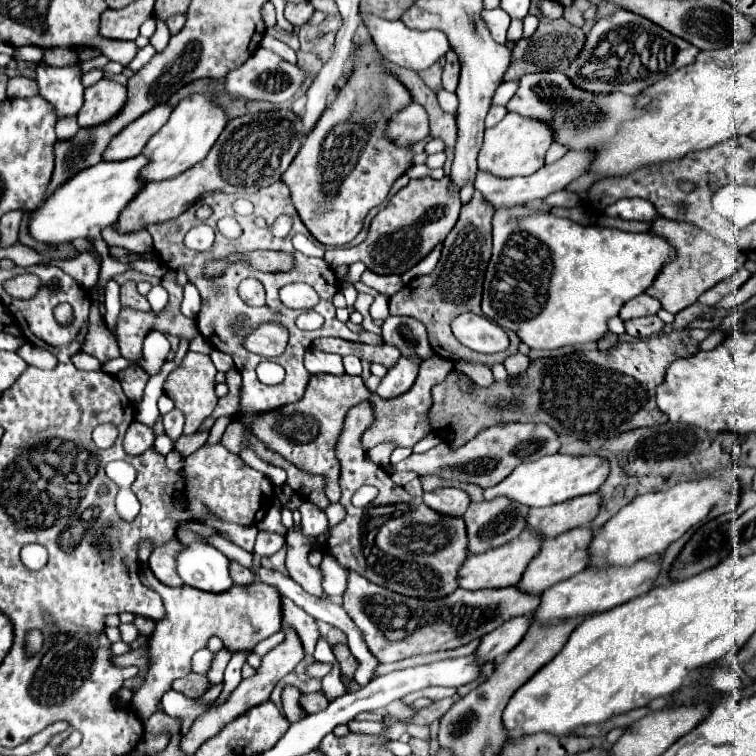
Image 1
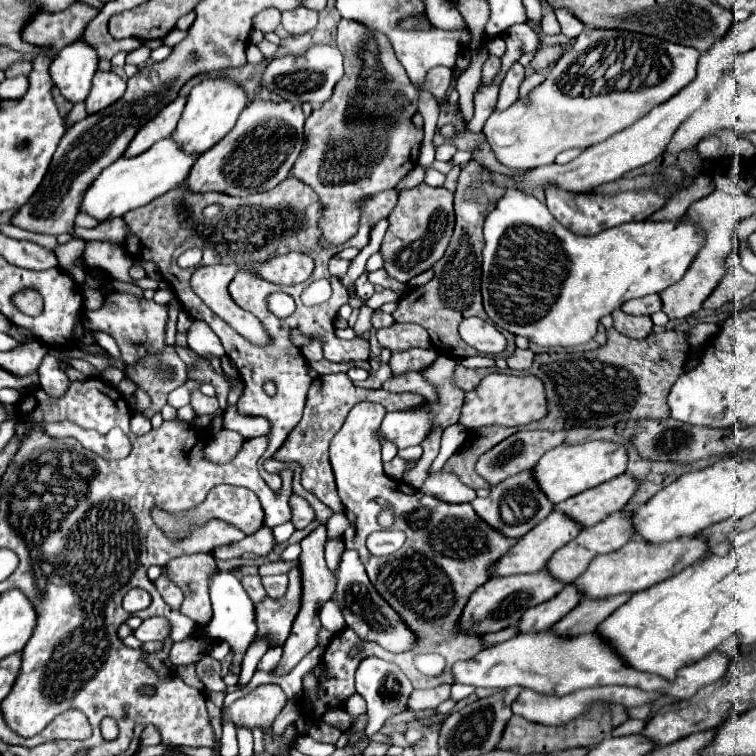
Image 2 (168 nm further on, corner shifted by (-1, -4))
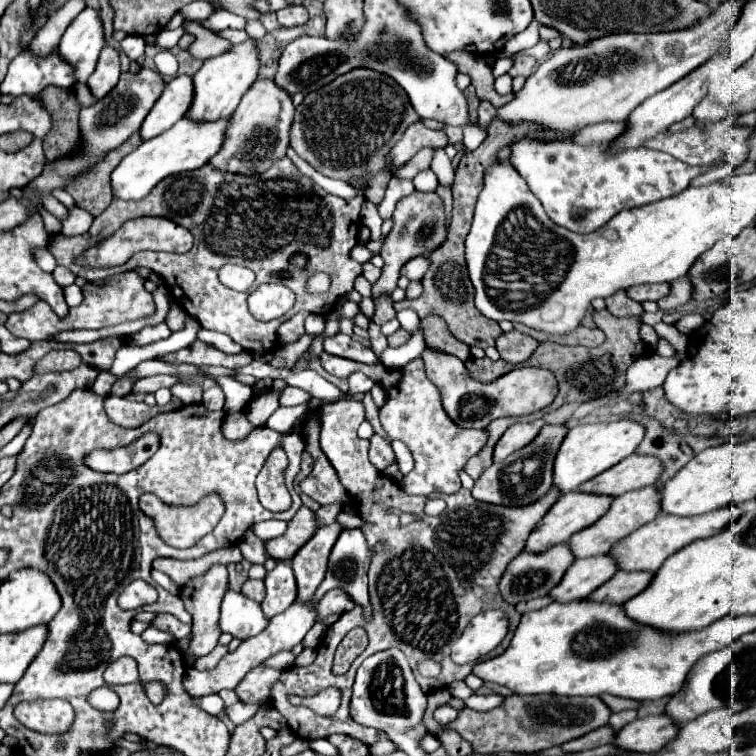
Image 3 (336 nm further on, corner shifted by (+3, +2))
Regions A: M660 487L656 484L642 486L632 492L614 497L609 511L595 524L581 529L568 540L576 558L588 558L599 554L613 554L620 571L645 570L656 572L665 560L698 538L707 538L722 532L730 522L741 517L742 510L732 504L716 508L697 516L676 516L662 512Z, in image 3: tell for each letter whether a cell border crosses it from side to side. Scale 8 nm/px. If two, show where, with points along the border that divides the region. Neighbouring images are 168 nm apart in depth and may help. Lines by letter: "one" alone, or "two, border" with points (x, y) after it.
A: two, border (661, 512), (623, 537), (609, 550), (610, 552)

